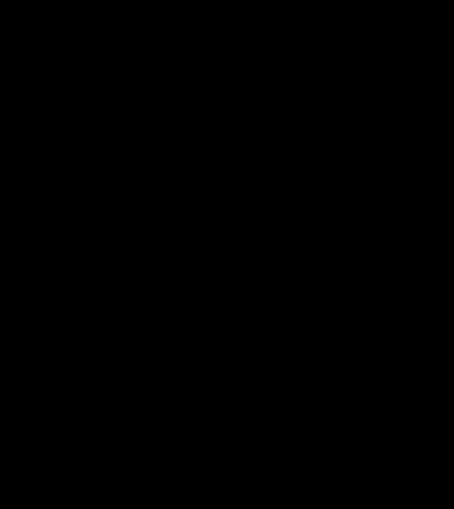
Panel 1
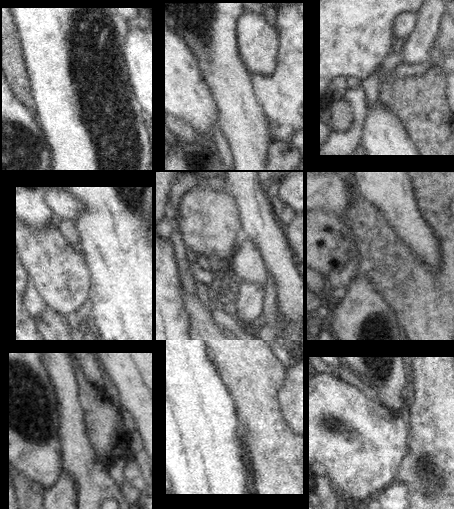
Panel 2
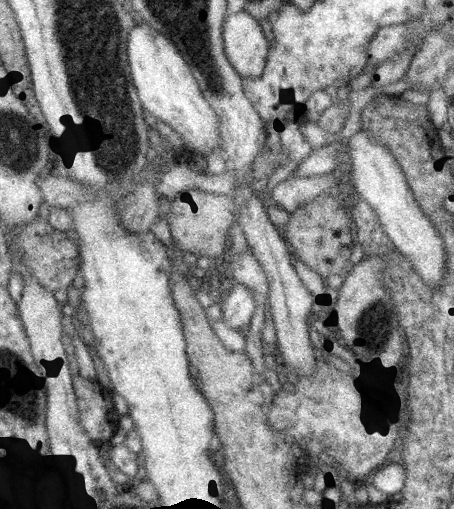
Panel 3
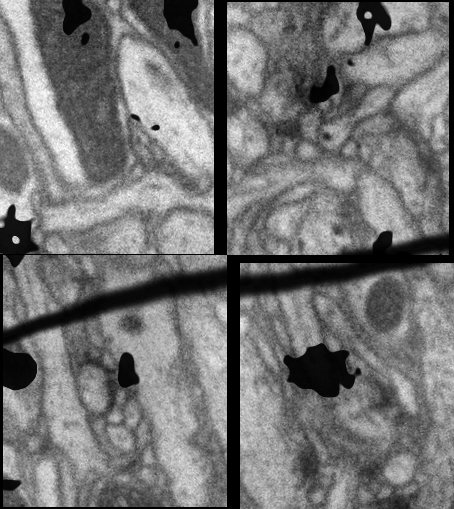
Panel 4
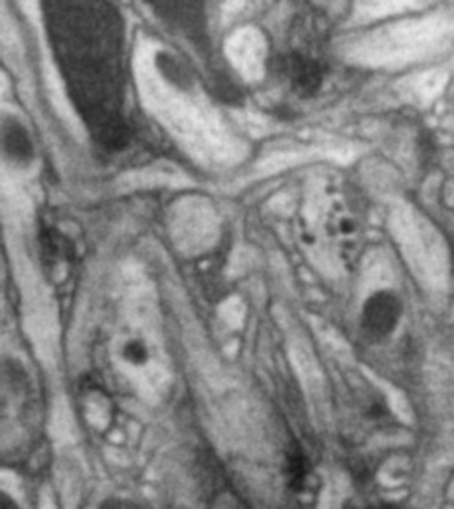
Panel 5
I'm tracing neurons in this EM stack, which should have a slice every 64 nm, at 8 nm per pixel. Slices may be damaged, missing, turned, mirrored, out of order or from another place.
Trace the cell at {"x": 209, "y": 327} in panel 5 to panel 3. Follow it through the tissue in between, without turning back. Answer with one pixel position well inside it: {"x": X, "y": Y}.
{"x": 238, "y": 307}

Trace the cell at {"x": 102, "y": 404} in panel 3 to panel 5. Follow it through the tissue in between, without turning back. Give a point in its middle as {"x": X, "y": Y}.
{"x": 98, "y": 410}

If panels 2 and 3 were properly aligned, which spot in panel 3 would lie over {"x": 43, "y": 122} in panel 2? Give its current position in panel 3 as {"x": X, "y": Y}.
{"x": 42, "y": 114}

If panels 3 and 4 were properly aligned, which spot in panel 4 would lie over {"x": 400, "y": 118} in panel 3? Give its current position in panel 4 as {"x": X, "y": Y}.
{"x": 399, "y": 138}

